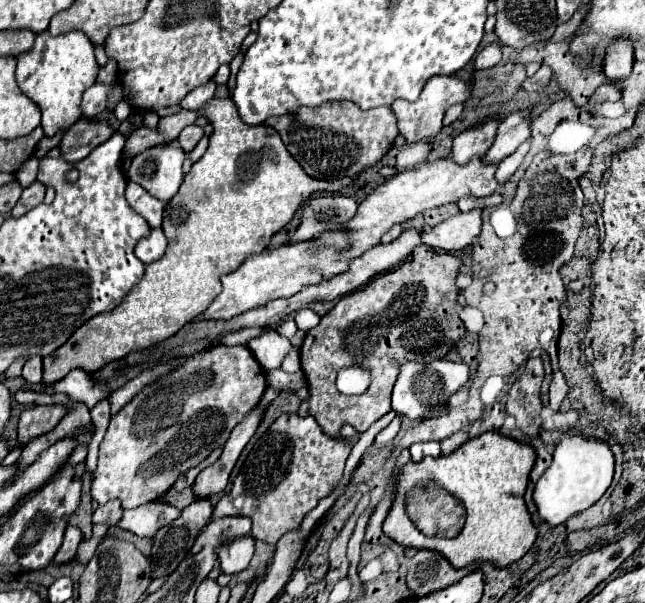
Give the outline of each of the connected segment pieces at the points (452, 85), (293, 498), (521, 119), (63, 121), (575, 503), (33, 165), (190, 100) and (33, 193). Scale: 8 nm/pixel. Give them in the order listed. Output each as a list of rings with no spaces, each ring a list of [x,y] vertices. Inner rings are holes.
[[[454,75],[452,77],[432,77],[424,85],[424,91],[422,91],[418,101],[410,103],[410,101],[398,99],[396,103],[392,103],[392,111],[398,119],[400,133],[406,137],[408,143],[414,143],[414,141],[424,141],[428,137],[438,135],[440,129],[442,129],[444,111],[454,103],[464,103],[468,97],[470,97],[470,87],[462,79],[458,79]]]
[[[280,415],[246,457],[230,491],[216,503],[211,520],[226,515],[250,517],[252,537],[274,545],[288,531],[296,531],[306,513],[334,491],[348,455],[350,445],[324,435],[316,419]]]
[[[512,113],[500,121],[492,147],[482,157],[484,165],[496,165],[518,149],[530,137],[530,119],[526,113]]]
[[[48,31],[36,35],[32,51],[16,57],[16,83],[42,111],[44,135],[54,135],[58,129],[68,129],[80,119],[82,91],[96,83],[98,63],[94,59],[94,45],[82,31],[68,31],[52,37]]]
[[[564,435],[554,449],[554,461],[534,487],[534,503],[540,519],[550,527],[558,527],[572,515],[592,507],[610,487],[614,475],[614,455],[606,443],[580,435]]]
[[[30,157],[24,161],[24,165],[16,171],[16,179],[20,181],[22,187],[28,187],[34,179],[36,179],[36,173],[38,173],[38,159],[36,157]]]
[[[208,81],[206,85],[200,85],[196,87],[192,93],[188,93],[184,99],[182,99],[182,109],[190,109],[190,111],[198,111],[202,109],[212,97],[214,97],[214,91],[216,91],[216,83],[214,81]]]
[[[36,181],[28,189],[24,189],[22,195],[20,195],[20,199],[18,199],[18,203],[12,209],[12,217],[20,217],[26,211],[30,211],[32,207],[40,205],[44,201],[44,191],[46,191],[46,187],[40,181]]]

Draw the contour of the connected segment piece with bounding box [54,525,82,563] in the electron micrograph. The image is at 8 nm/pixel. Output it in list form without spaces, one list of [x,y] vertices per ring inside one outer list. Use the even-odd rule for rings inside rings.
[[[66,527],[66,533],[64,533],[64,541],[62,541],[62,547],[60,551],[56,553],[54,557],[54,563],[68,563],[74,559],[76,555],[76,549],[78,549],[78,543],[82,541],[82,531],[78,527]]]

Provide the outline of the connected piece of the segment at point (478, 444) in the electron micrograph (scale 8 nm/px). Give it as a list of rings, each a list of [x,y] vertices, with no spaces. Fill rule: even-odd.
[[[482,433],[476,439],[466,441],[450,455],[426,457],[420,463],[408,463],[398,477],[398,489],[394,493],[392,509],[384,521],[384,533],[402,547],[440,551],[456,569],[472,563],[488,561],[494,567],[508,567],[522,559],[536,541],[536,527],[530,521],[530,513],[524,503],[524,491],[528,485],[528,473],[534,465],[534,449],[522,445],[500,433]],[[420,481],[434,481],[440,489],[462,501],[466,509],[466,523],[458,537],[436,539],[426,537],[416,529],[406,513],[406,497]]]

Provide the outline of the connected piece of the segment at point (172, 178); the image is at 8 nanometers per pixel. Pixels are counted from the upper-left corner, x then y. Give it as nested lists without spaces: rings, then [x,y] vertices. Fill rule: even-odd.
[[[176,143],[152,147],[132,159],[128,179],[142,185],[152,197],[168,203],[182,185],[184,157],[186,153]]]

